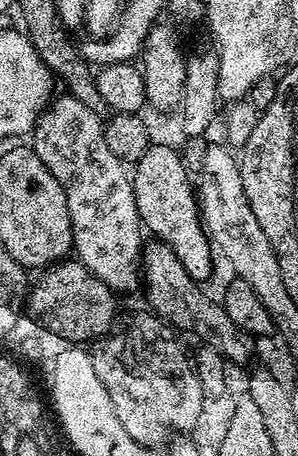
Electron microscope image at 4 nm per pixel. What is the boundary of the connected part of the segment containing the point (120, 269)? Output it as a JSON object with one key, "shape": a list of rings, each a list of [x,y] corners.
{"shape":[[[62,94],[60,98],[55,97],[38,118],[32,131],[32,149],[66,193],[75,257],[112,289],[113,293],[122,294],[139,287],[144,228],[137,212],[137,202],[134,200],[131,175],[125,163],[118,160],[114,152],[107,147],[103,123],[103,119],[91,112],[76,97]]]}

